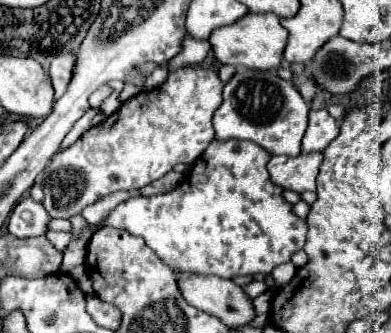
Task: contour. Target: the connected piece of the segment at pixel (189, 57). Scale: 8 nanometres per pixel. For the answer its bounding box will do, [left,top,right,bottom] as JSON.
[169,33,211,69]

